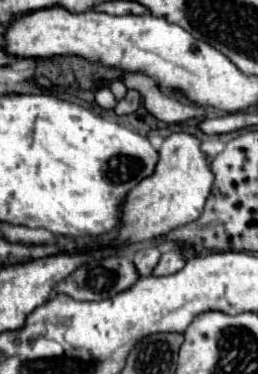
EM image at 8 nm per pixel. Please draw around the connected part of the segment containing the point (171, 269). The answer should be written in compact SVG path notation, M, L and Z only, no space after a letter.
M176 246L176 248L172 248L170 252L162 254L162 258L160 258L158 266L154 268L154 274L156 274L156 276L168 276L168 274L174 274L174 272L182 270L182 268L184 268L184 264L186 264L186 260L182 258L180 248Z

